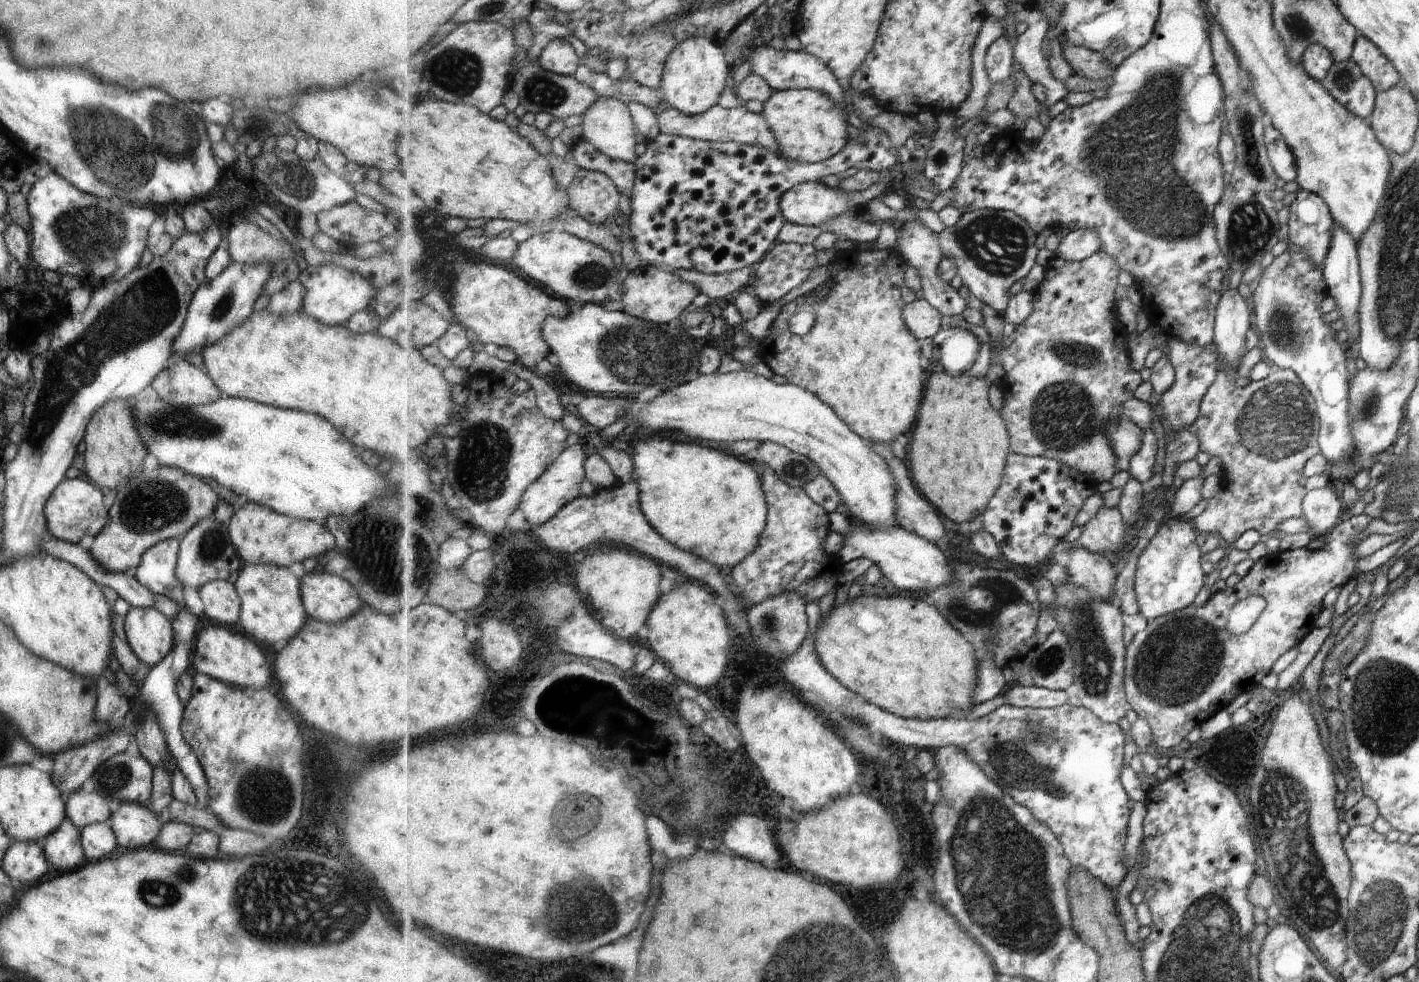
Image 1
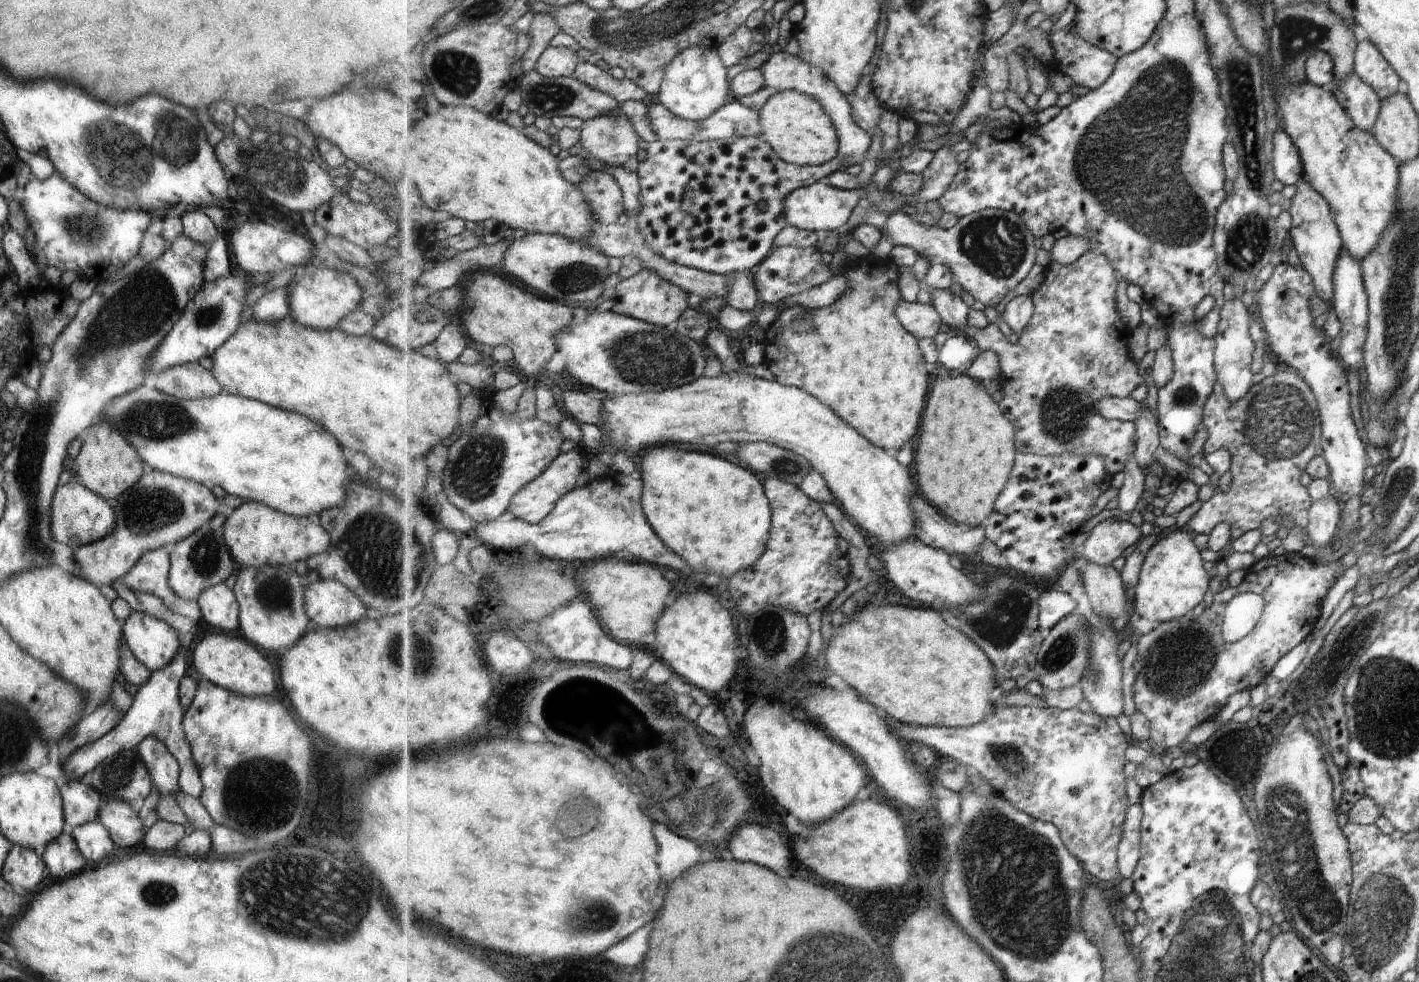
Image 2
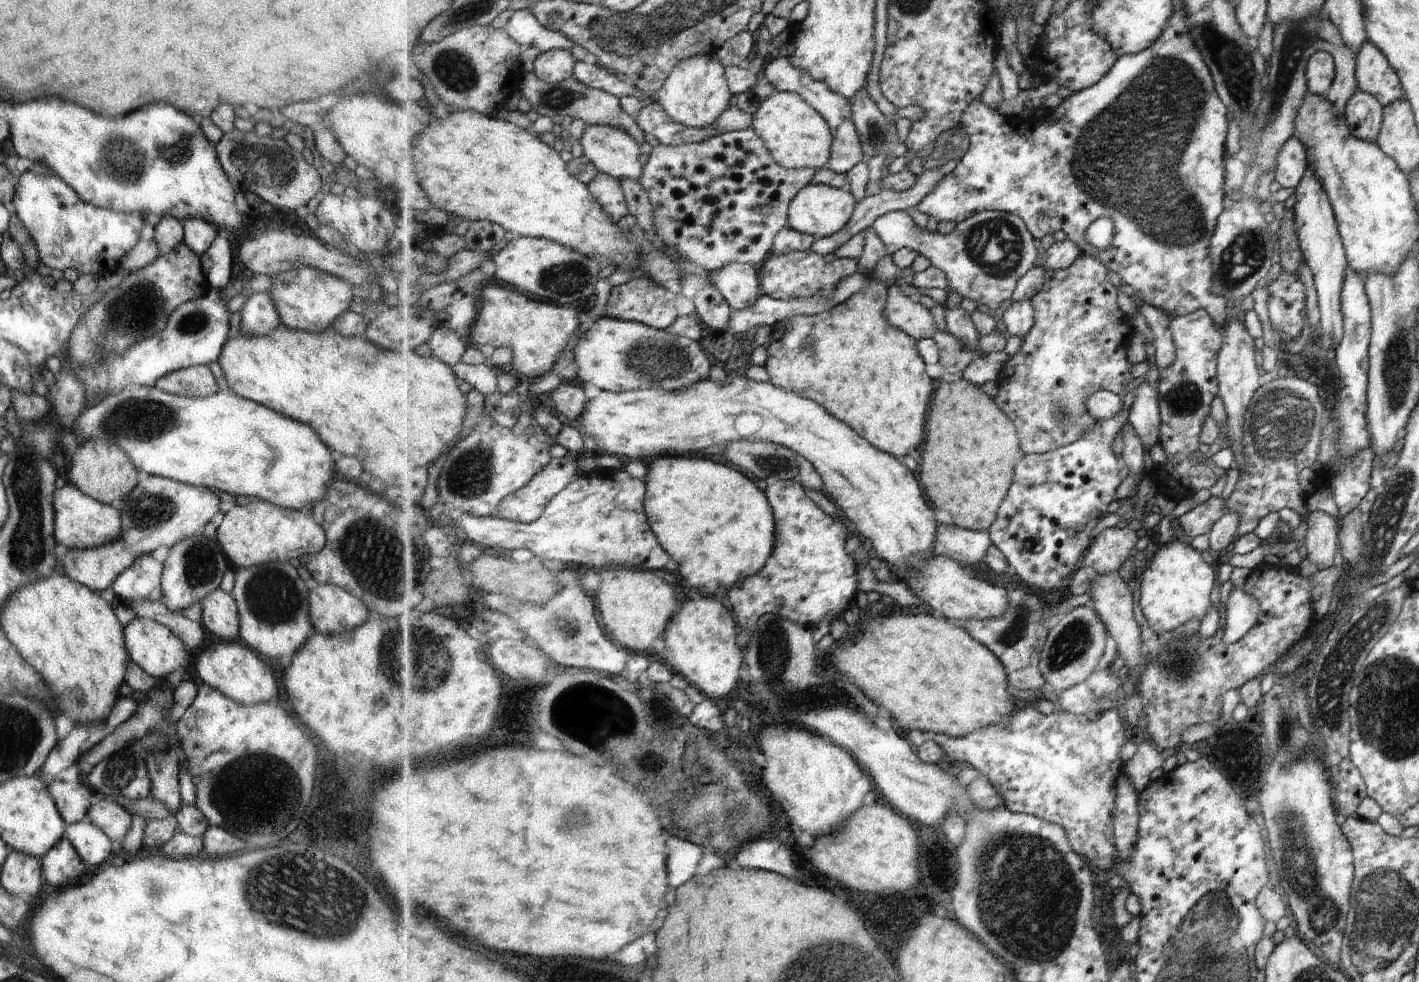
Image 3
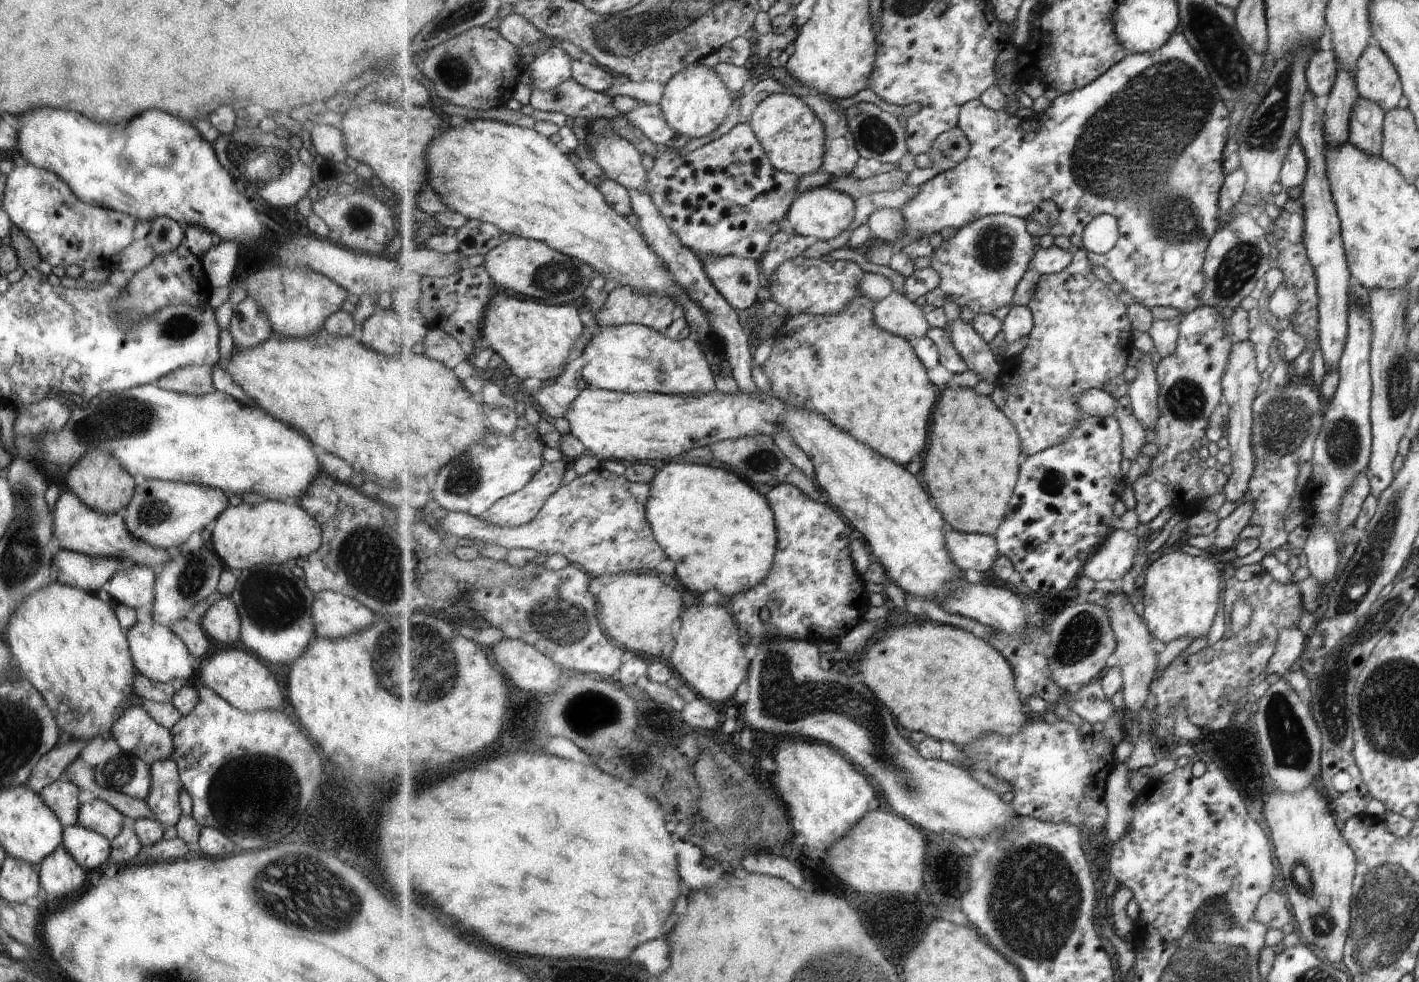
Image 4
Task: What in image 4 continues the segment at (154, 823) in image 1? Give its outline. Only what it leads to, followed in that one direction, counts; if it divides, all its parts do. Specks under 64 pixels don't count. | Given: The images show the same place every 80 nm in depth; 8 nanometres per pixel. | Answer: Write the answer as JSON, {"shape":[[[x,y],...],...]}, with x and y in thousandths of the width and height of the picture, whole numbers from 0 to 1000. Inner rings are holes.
{"shape":[[[59,815],[57,818],[54,838],[73,849],[78,856],[85,849],[86,845],[87,830],[78,819],[70,815]]]}

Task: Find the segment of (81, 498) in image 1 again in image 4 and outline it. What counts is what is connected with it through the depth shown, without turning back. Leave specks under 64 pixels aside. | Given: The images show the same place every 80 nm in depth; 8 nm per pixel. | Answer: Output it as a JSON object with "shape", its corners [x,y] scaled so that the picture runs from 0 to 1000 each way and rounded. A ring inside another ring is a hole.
{"shape":[[[51,500],[42,503],[37,520],[37,543],[44,559],[54,561],[67,567],[80,567],[87,572],[92,569],[96,574],[106,575],[109,580],[113,578],[123,560],[117,560],[114,557],[96,550],[91,539],[88,537],[87,521],[73,522],[58,511]]]}

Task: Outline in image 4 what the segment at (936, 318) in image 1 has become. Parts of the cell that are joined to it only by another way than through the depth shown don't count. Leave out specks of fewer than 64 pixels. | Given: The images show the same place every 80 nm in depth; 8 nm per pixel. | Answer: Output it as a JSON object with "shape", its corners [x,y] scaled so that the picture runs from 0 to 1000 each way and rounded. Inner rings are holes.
{"shape":[[[630,296],[626,303],[622,304],[616,318],[622,334],[638,343],[644,350],[658,335],[650,313],[644,309],[644,303],[635,297]]]}

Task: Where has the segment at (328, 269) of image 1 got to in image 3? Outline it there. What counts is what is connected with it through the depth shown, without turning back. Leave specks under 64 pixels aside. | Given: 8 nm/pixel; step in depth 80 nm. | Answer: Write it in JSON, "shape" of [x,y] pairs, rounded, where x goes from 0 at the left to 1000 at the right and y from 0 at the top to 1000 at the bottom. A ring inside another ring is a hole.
{"shape":[[[212,271],[192,279],[192,293],[189,296],[194,308],[197,325],[203,334],[223,339],[229,337],[238,321],[245,316],[251,300],[249,291],[242,283],[221,272]]]}

